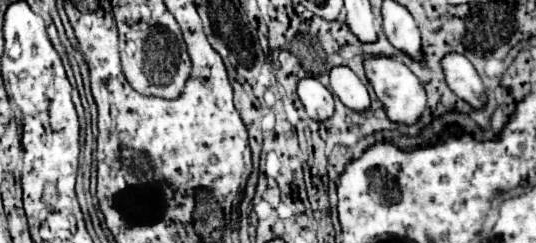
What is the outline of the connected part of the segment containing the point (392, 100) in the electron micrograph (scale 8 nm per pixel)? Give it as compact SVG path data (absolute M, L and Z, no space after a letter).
M387 56L367 58L365 72L367 72L369 84L373 86L379 102L385 106L387 118L391 122L415 124L421 118L421 114L425 110L425 90L423 90L421 82L417 80L417 76L403 62L397 62L395 58L387 58Z

